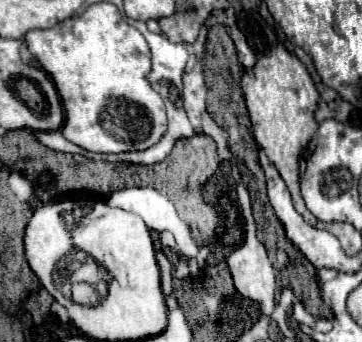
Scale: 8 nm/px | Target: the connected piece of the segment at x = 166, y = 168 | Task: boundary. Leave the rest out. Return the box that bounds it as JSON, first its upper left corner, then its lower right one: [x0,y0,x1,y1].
[163,135,219,241]

